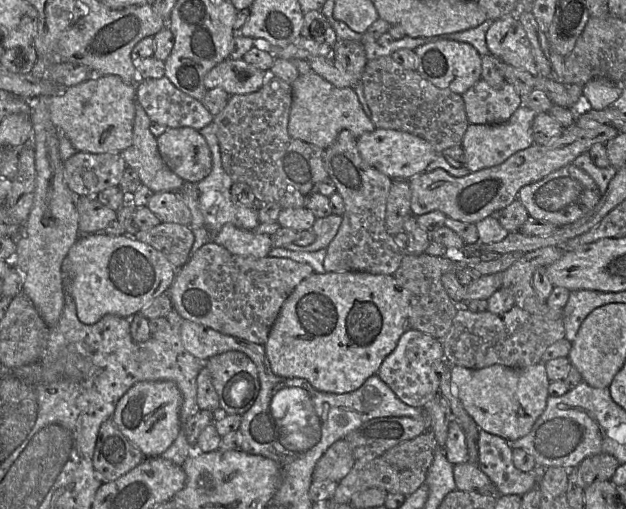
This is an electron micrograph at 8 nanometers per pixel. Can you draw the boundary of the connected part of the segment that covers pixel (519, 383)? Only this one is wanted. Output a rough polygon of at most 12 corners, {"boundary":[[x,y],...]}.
{"boundary":[[545,363],[451,366],[480,429],[514,441],[546,408]]}

